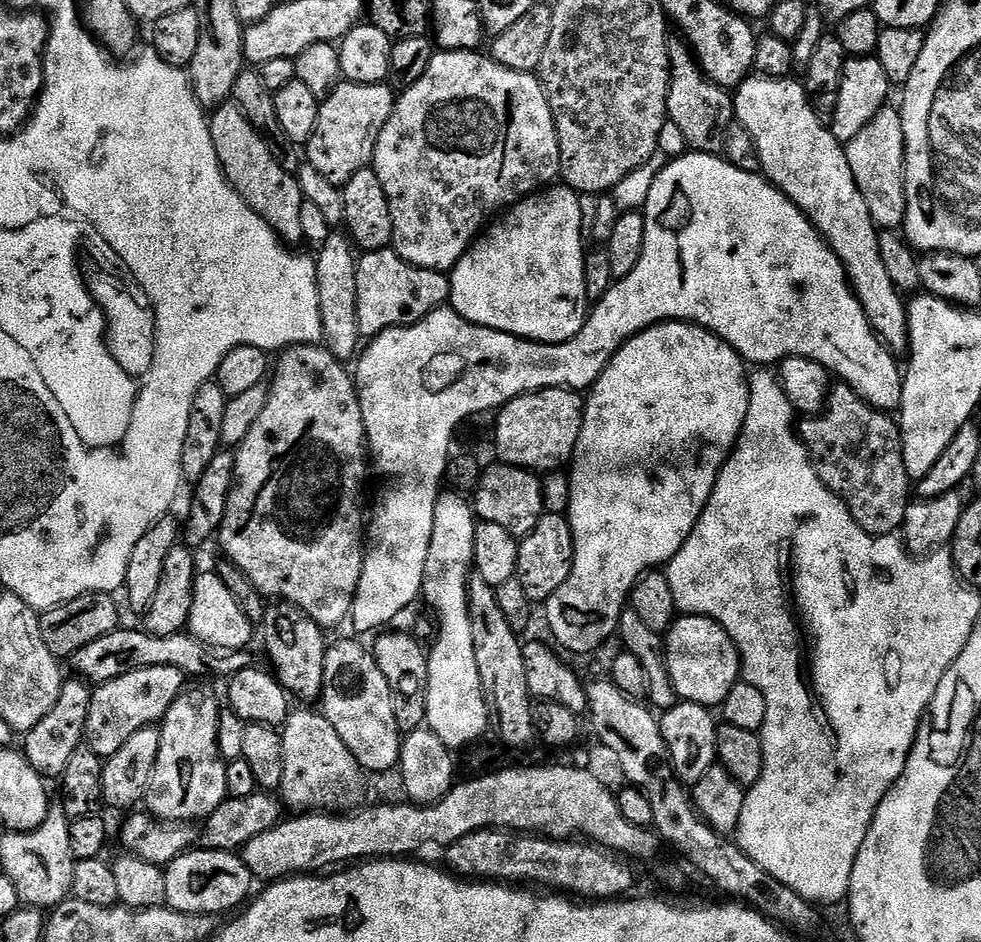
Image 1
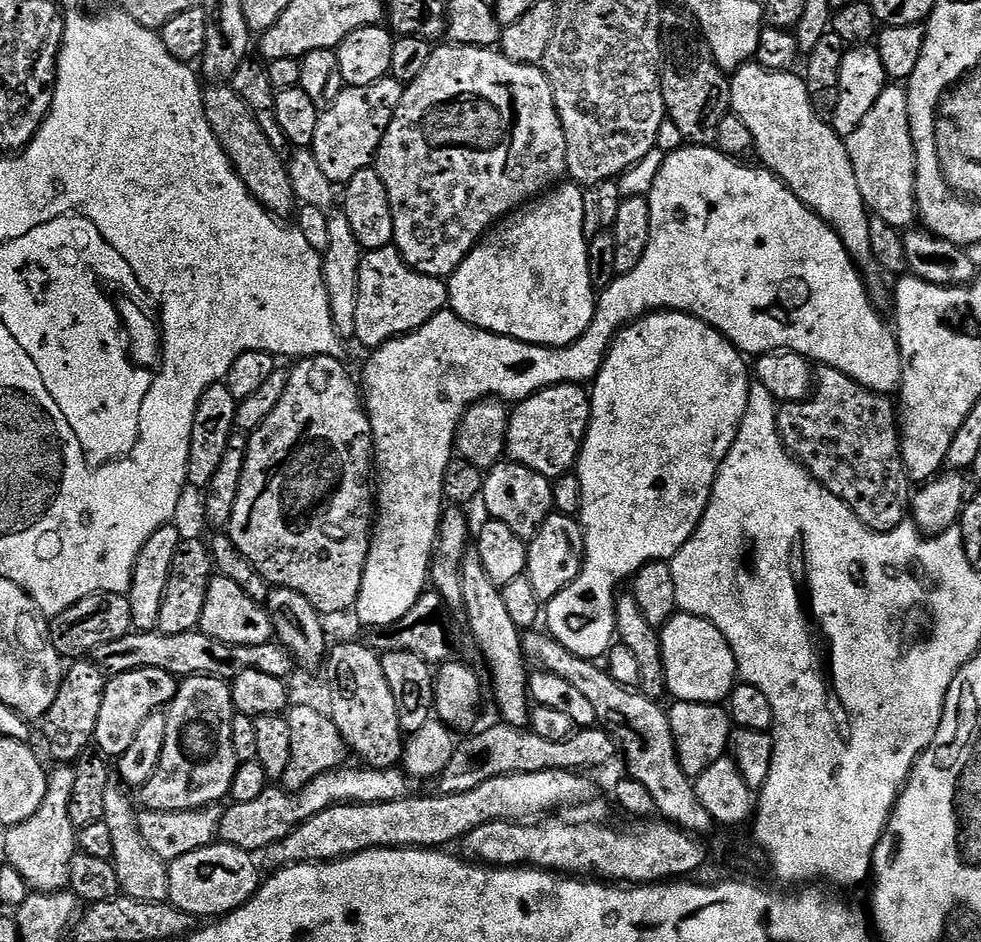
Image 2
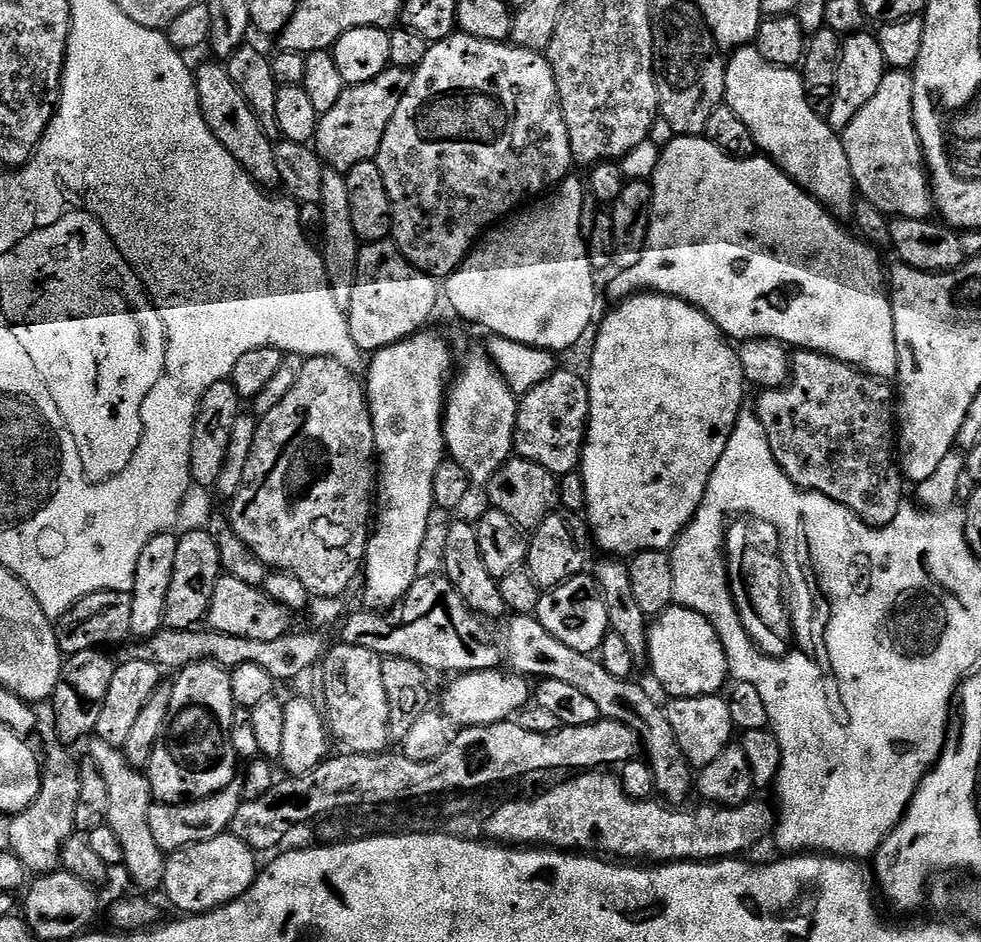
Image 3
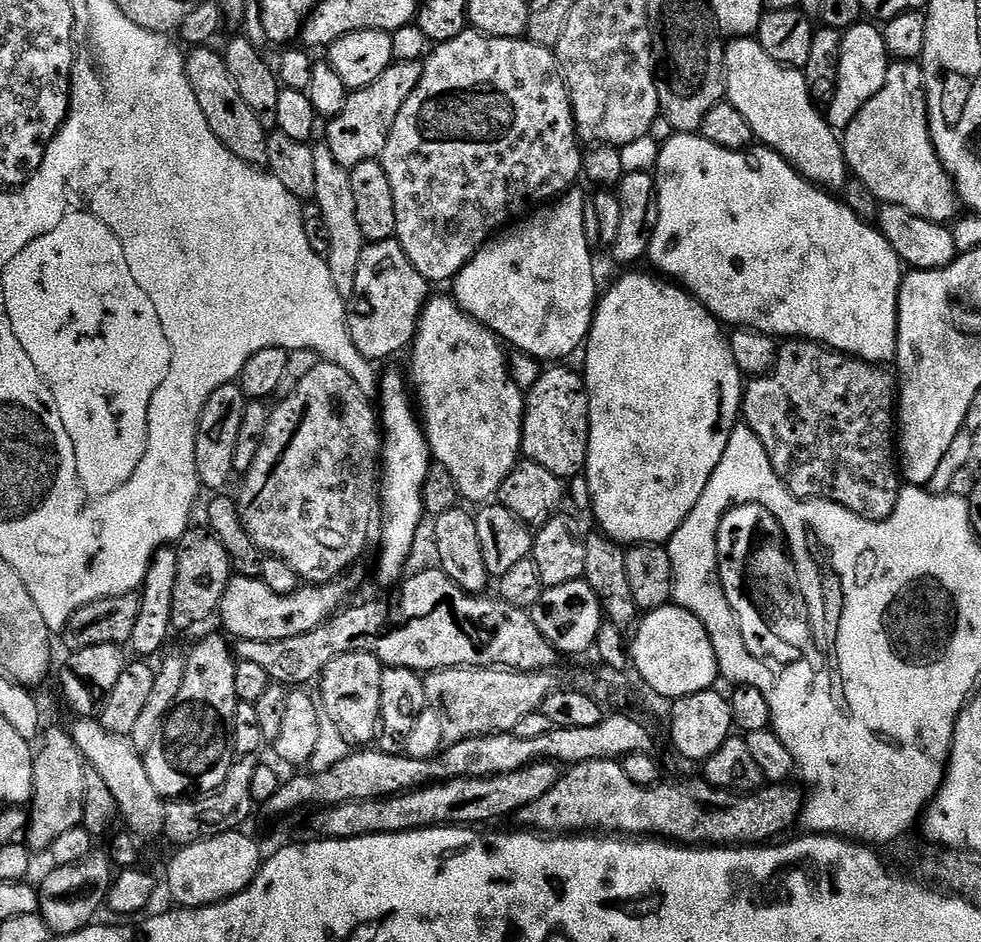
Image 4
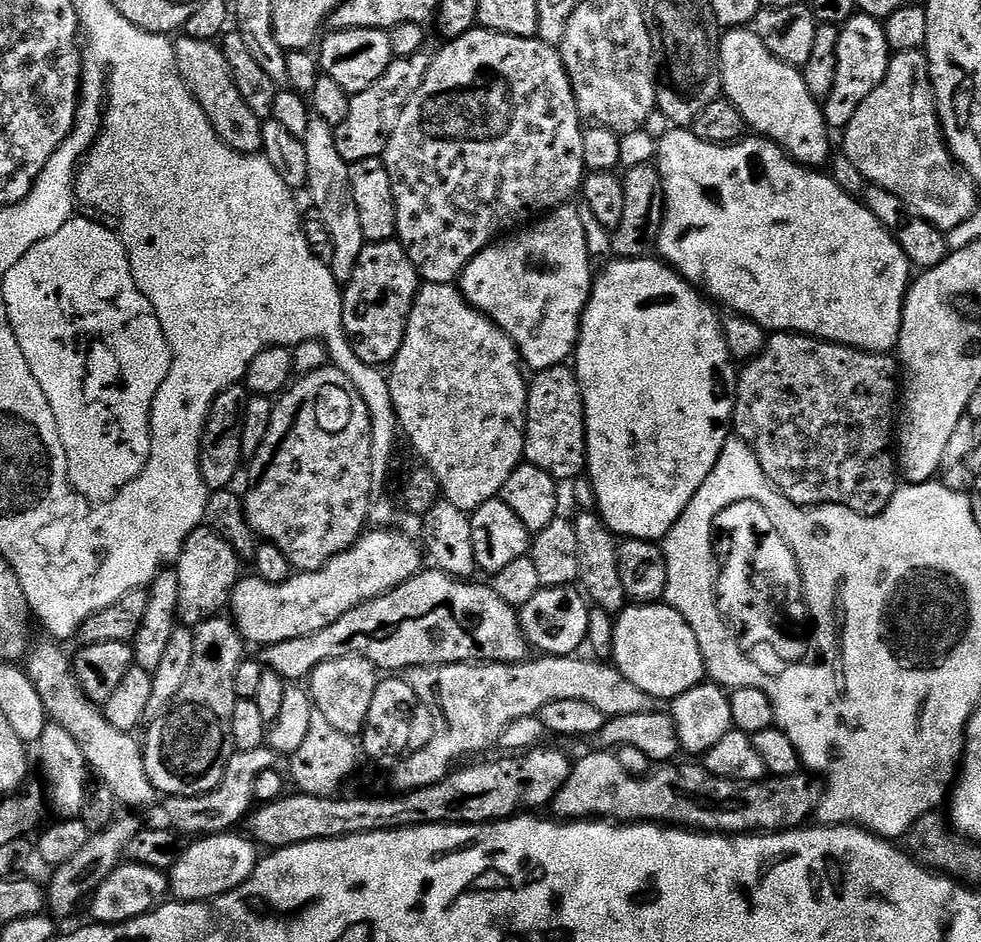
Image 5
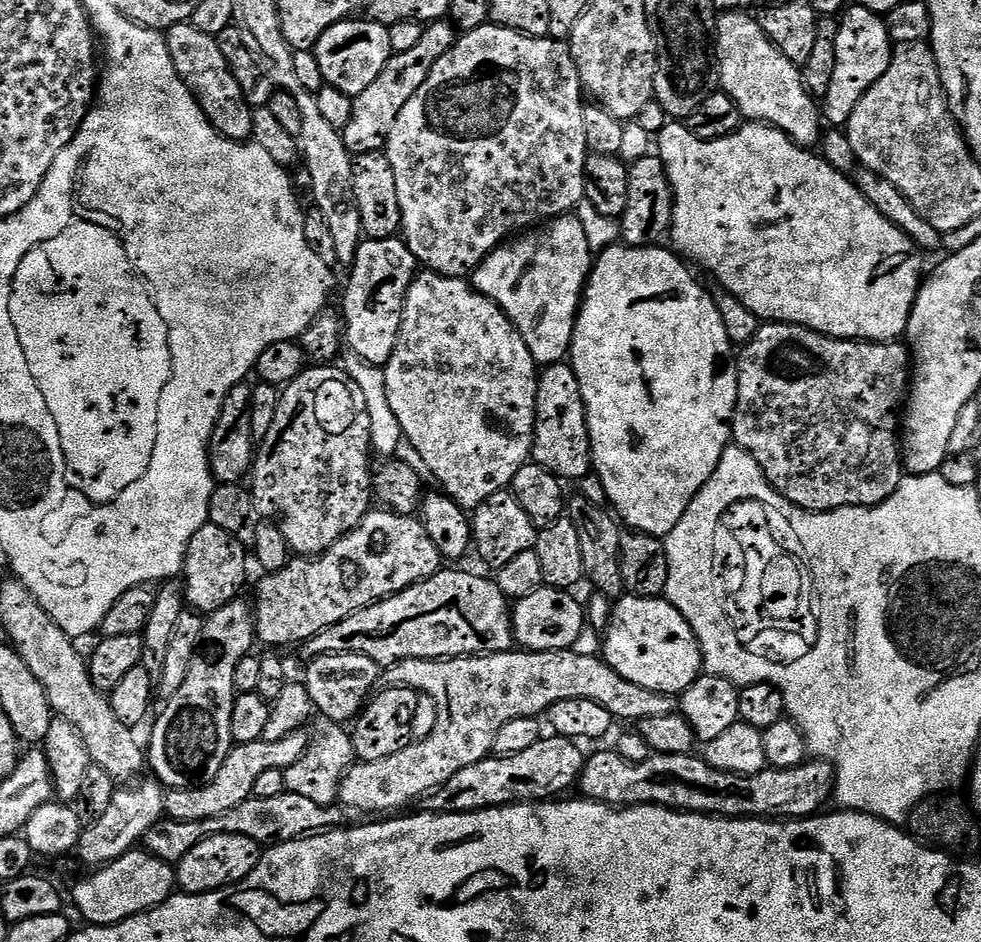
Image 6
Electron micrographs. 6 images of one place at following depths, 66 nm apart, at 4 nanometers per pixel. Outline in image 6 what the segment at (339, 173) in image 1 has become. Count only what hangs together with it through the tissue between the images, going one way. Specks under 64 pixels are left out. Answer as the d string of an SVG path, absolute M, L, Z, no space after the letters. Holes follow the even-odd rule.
M447 19L433 20L425 27L422 39L411 50L392 55L386 62L382 74L378 74L378 78L374 78L374 82L370 82L370 86L366 86L362 94L354 97L352 118L342 129L344 145L353 157L371 152L384 152L387 149L390 130L394 130L394 122L398 122L402 106L406 106L406 102L410 102L410 98L418 94L422 82L430 78L430 70L434 70L438 58L450 51L456 45L457 39L457 29Z

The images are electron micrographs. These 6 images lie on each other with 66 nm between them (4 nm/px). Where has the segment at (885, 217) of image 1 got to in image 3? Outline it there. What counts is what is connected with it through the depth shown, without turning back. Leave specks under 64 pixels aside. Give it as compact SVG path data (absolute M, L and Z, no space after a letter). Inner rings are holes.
M888 70L878 94L854 114L854 122L842 133L856 191L889 218L926 220L933 215L934 201L924 151L914 122L914 82L908 70Z

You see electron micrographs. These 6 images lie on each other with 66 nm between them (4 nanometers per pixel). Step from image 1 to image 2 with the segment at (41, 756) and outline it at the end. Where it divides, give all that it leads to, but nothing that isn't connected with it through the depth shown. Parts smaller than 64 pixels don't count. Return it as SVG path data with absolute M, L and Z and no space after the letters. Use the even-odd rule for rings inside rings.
M80 658L67 665L62 682L58 686L58 698L54 698L54 706L42 718L44 724L44 740L48 743L48 752L56 762L75 762L83 752L89 751L93 743L94 726L98 726L98 713L102 706L102 694L106 683L106 674L91 659Z

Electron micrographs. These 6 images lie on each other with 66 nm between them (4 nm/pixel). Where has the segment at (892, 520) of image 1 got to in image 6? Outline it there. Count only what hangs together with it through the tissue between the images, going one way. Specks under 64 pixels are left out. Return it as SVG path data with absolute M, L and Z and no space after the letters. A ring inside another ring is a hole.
M761 323L760 328L748 343L739 349L735 361L738 373L738 398L736 409L730 421L732 440L753 456L764 476L780 495L792 504L805 508L808 512L832 512L836 508L875 508L886 502L898 490L906 475L902 463L902 409L910 391L910 352L900 342L873 342L871 340L839 340L833 336L823 336L809 328L797 324Z

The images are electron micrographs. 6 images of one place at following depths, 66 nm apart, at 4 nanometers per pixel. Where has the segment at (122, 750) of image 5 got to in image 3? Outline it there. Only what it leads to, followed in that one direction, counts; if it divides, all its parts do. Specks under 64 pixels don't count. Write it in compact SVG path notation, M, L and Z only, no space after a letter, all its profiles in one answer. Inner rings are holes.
M93 739L88 746L87 755L98 766L98 774L102 774L102 779L106 782L106 791L110 798L106 826L114 830L122 846L123 871L128 871L133 886L144 891L141 893L159 893L164 887L166 853L158 846L158 842L154 842L154 834L150 831L150 806L154 797L147 775L141 769L130 766L130 762L119 748L97 739Z

